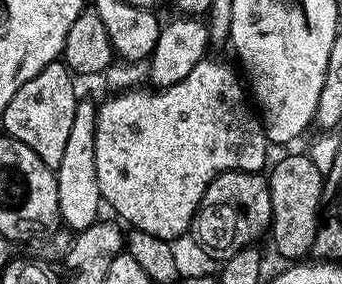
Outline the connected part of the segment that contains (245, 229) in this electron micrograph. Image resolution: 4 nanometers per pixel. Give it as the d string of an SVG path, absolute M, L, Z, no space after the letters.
M220 173L209 183L205 195L191 220L190 236L195 236L197 244L203 248L207 257L212 257L216 263L228 261L237 251L254 246L259 236L266 234L271 227L271 196L267 186L267 177L263 173Z

